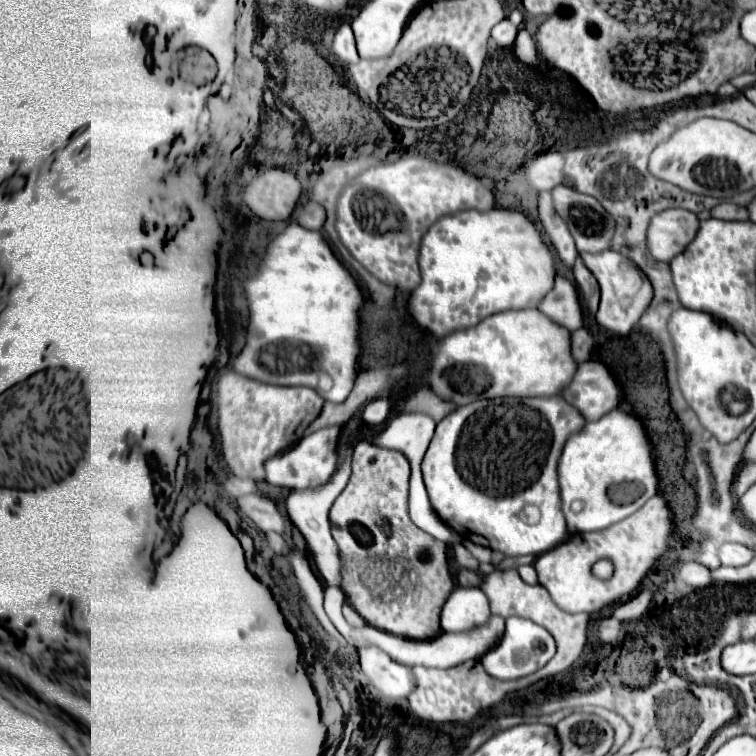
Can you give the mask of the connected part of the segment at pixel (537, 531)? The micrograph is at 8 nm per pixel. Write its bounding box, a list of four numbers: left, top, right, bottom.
[422,396,584,556]

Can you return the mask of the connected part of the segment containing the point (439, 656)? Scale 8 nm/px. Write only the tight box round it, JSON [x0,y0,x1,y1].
[334,616,504,668]

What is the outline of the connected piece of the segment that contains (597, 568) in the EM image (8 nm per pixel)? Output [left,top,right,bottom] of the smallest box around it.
[592,560,614,580]

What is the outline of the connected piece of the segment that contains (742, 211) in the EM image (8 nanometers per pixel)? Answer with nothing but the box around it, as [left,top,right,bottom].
[712,202,748,220]

